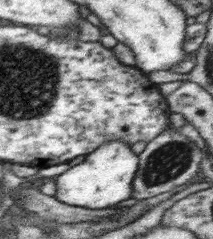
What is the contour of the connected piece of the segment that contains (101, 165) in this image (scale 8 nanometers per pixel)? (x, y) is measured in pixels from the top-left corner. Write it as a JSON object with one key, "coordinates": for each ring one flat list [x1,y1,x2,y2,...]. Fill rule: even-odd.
{"coordinates":[[113,139,95,152,86,155,84,163,70,168,55,178,56,197,67,204,90,209,108,209,135,196,135,180,140,174,141,158,125,139]]}

